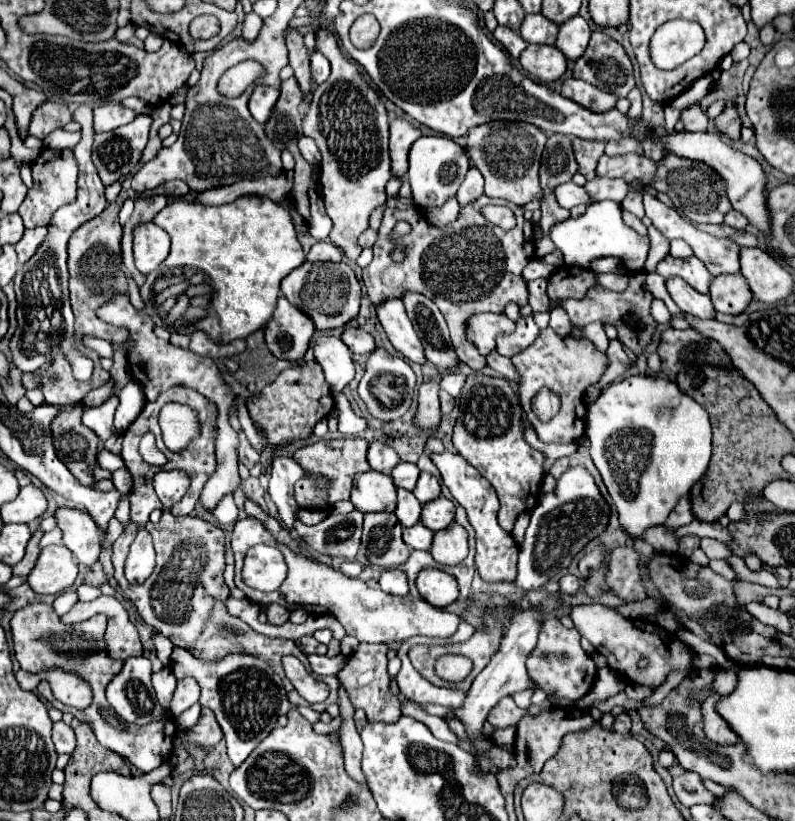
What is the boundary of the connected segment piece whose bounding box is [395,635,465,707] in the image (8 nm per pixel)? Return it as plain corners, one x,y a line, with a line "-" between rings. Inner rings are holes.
417,635
417,637
411,637
407,641
401,643
399,647
399,659
401,659
401,669
397,673
397,685
401,689
403,695
407,695
411,701
417,701
417,703
439,703
439,705
451,705
451,707
459,707
461,701
465,699
465,693
461,691
449,691
449,689
441,689
441,687
435,687
431,685
427,679
423,679
415,669
413,665
409,663
409,657
407,657
407,651
411,649
411,645
415,643
425,643
425,637

